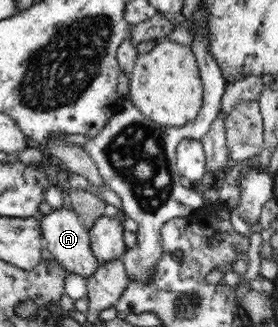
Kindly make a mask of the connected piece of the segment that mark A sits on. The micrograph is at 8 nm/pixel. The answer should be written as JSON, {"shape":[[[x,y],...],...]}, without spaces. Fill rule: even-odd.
{"shape":[[[45,208],[38,215],[38,224],[44,247],[69,273],[77,273],[86,278],[98,269],[98,262],[90,248],[89,229],[80,221],[73,208]]]}

